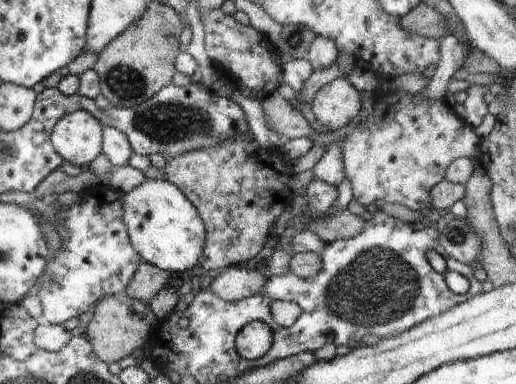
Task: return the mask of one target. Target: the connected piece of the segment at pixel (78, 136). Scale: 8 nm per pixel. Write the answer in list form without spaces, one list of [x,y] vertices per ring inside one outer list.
[[[84,110],[64,115],[53,127],[50,141],[63,161],[88,165],[102,153],[103,125]]]

